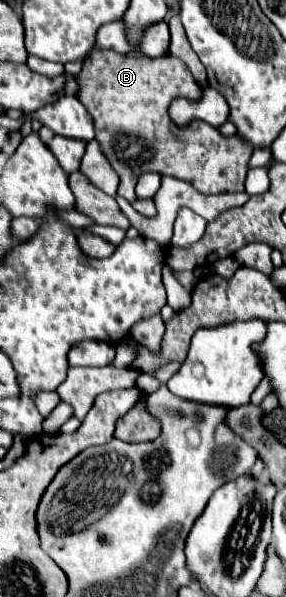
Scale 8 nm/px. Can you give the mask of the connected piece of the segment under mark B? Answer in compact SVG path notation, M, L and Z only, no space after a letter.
M92 49L88 57L84 59L82 71L76 75L78 81L78 99L86 105L90 115L94 117L96 127L96 139L100 141L100 147L112 167L120 173L120 189L118 195L126 201L136 201L136 181L142 173L156 171L160 175L170 175L195 184L206 184L206 193L219 194L224 192L241 192L244 189L244 177L248 171L248 159L252 153L252 147L242 141L240 137L222 137L216 127L194 121L184 129L176 129L168 117L168 105L174 97L200 97L202 89L194 81L192 73L188 73L188 67L172 55L162 55L156 59L148 57L124 57L110 49Z

